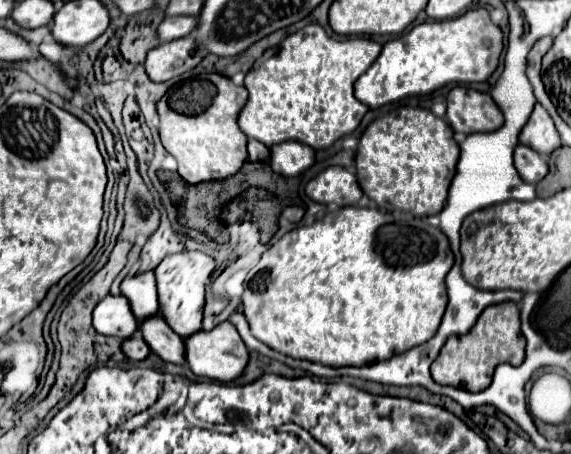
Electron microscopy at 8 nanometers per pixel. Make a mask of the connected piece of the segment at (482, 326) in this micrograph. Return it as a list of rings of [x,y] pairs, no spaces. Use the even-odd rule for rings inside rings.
[[[501,302],[487,306],[477,318],[475,326],[463,336],[451,336],[435,362],[431,364],[431,376],[437,384],[463,388],[463,390],[485,390],[491,384],[493,370],[507,362],[519,366],[525,358],[525,338],[519,330],[519,308],[515,302]]]

